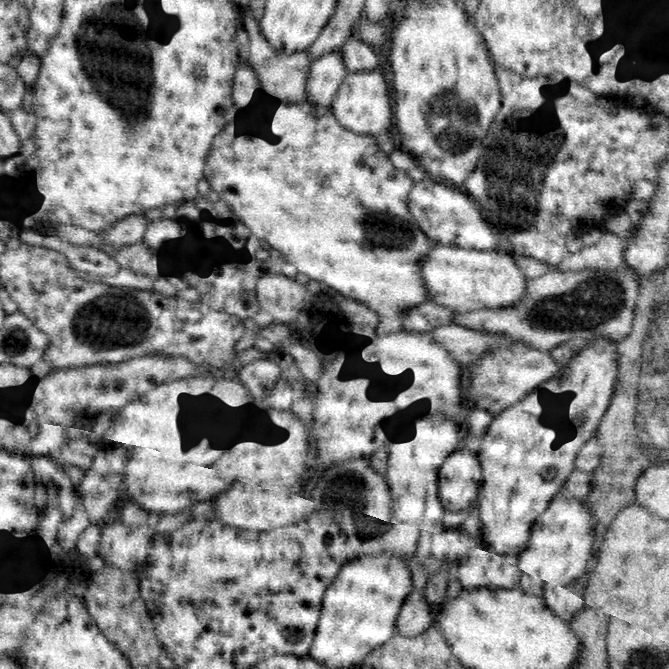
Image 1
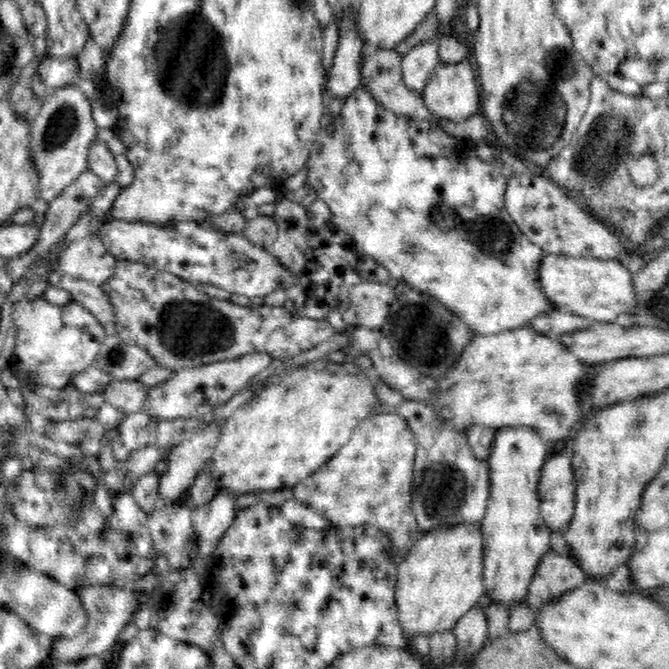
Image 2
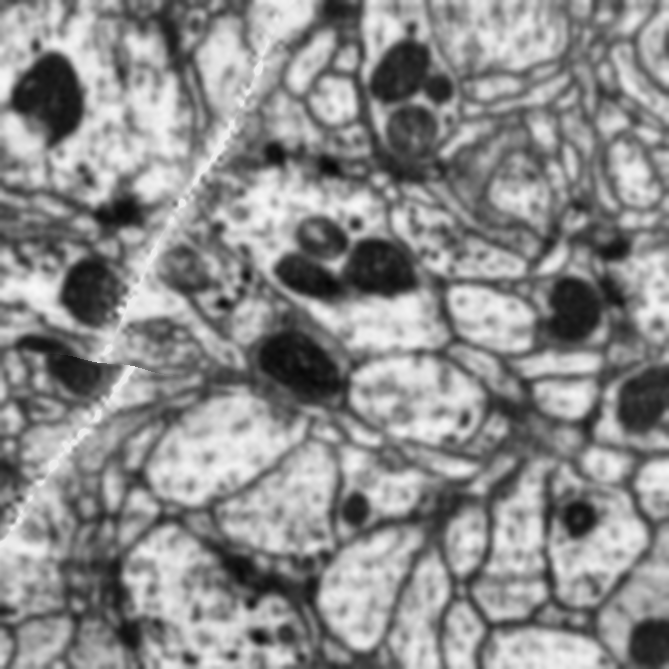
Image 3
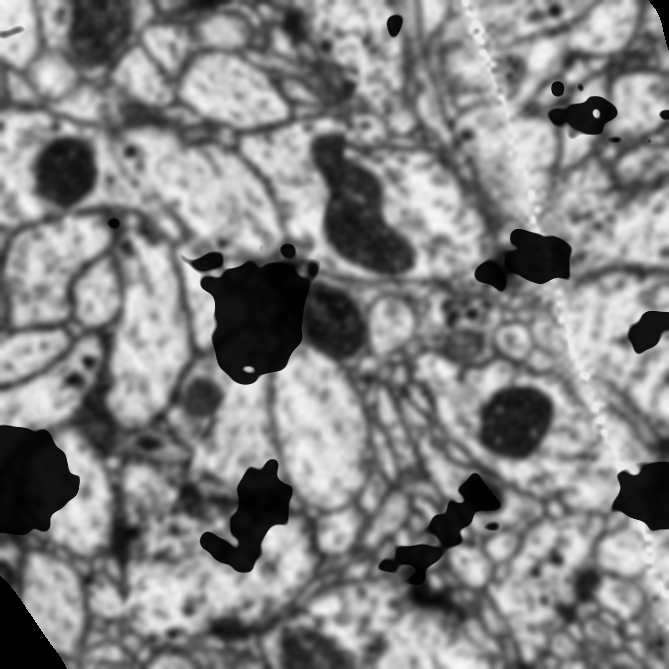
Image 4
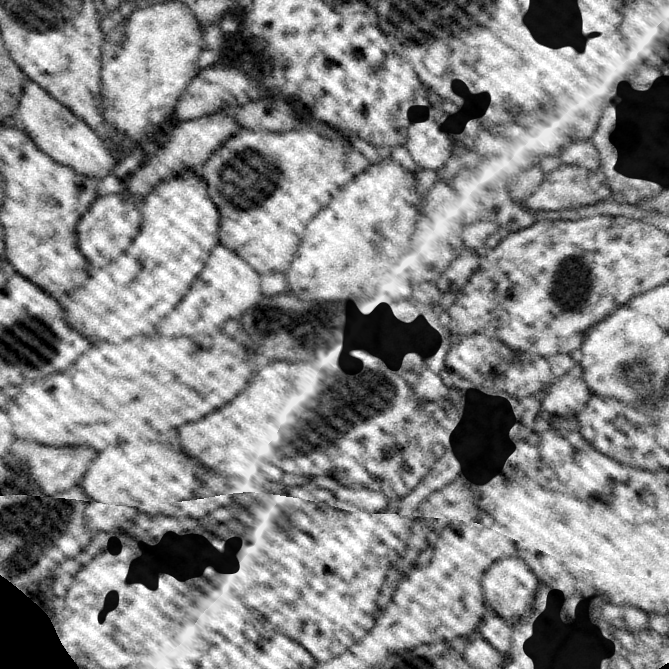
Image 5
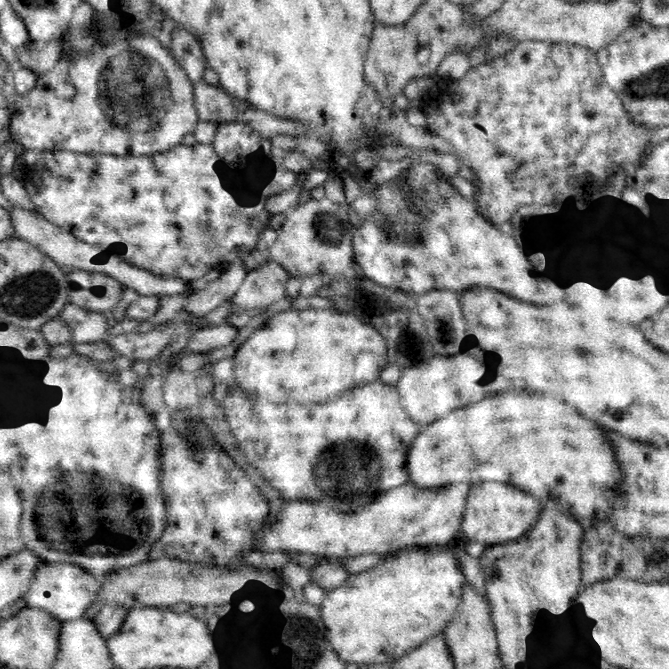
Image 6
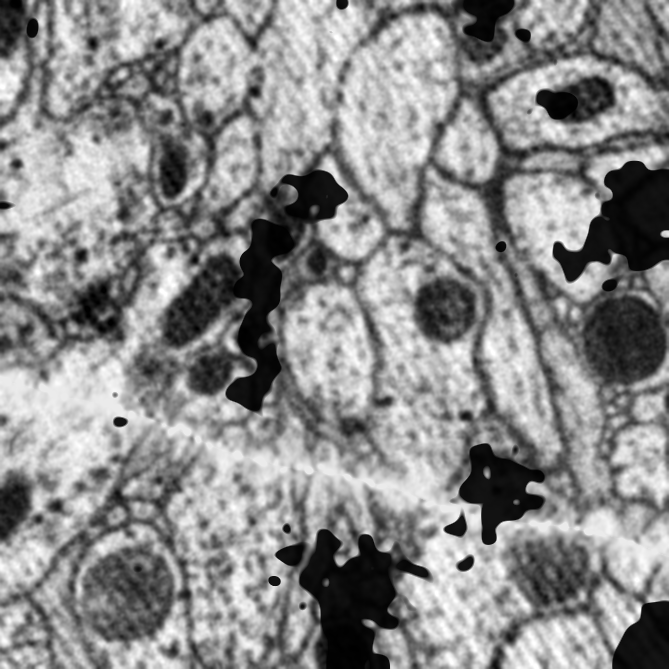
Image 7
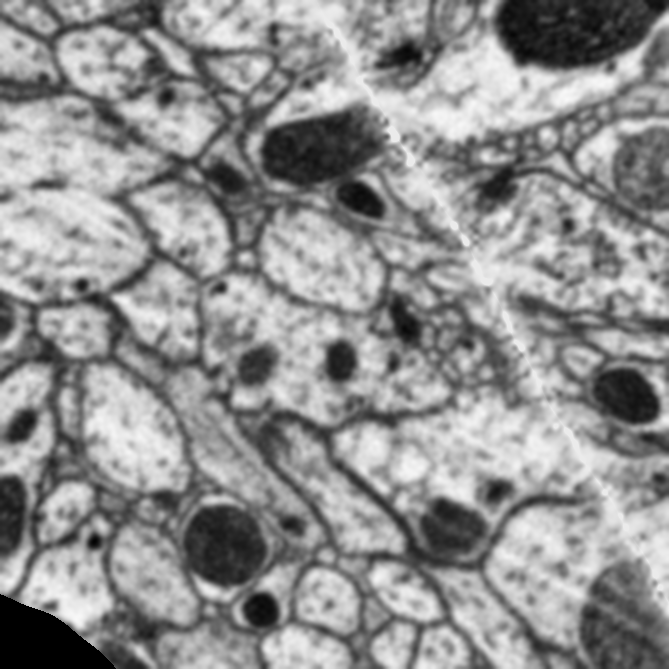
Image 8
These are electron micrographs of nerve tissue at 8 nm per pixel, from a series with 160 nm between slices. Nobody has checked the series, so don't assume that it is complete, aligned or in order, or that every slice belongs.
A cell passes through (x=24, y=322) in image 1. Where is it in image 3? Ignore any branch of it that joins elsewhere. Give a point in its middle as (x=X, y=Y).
(x=40, y=408)

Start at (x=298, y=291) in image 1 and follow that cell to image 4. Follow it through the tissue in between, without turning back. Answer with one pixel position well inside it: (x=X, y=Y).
(x=390, y=322)

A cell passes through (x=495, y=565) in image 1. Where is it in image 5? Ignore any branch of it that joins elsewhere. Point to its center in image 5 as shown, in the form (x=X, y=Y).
(x=66, y=139)

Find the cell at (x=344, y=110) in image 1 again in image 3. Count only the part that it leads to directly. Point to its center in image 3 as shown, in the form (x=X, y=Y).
(x=334, y=100)

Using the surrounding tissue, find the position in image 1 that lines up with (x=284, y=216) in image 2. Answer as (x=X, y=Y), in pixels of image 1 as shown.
(x=196, y=198)

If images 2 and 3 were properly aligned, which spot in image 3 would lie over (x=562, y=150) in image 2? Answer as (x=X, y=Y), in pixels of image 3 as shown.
(x=441, y=182)

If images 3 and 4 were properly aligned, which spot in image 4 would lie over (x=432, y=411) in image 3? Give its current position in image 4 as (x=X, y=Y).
(x=206, y=214)

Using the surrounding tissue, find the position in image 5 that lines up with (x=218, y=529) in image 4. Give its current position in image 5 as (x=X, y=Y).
(x=307, y=80)

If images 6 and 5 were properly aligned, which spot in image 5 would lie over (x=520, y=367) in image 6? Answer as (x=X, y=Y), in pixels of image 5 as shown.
(x=161, y=372)

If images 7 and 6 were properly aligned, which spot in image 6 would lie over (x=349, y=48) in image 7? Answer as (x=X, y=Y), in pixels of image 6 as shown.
(x=625, y=409)

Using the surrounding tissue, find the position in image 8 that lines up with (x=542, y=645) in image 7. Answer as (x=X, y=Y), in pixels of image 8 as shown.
(x=536, y=565)

